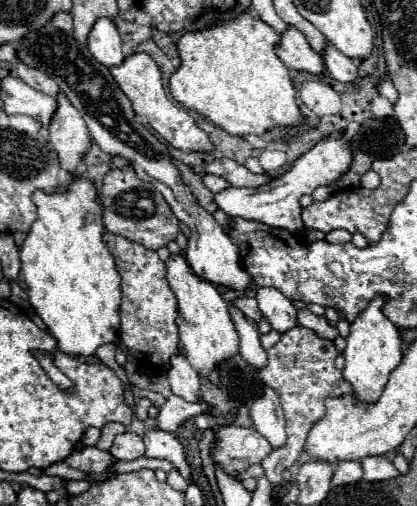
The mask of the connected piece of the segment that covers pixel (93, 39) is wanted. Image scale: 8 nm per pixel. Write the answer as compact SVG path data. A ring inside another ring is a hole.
M98 18L88 34L90 54L104 66L116 66L124 60L122 40L112 18Z

